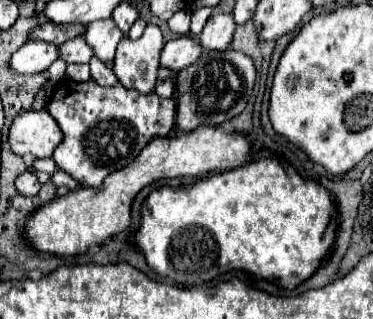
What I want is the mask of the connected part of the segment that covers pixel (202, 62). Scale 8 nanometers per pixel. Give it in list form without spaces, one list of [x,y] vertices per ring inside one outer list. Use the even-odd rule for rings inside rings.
[[[232,48],[224,52],[206,52],[202,54],[196,64],[180,70],[176,74],[176,102],[178,114],[176,124],[180,132],[190,132],[202,124],[224,124],[238,116],[252,94],[256,82],[256,66],[250,56],[244,52],[232,52]]]

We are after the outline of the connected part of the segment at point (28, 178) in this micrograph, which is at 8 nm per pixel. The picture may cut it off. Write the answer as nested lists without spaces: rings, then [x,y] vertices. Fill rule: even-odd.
[[[26,170],[20,178],[16,178],[16,188],[22,196],[36,196],[40,190],[40,182],[36,180],[36,174]]]

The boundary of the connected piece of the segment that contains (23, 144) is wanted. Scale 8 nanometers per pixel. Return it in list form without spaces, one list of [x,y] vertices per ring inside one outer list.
[[[42,108],[42,110],[28,110],[20,114],[14,120],[8,138],[12,150],[20,156],[50,158],[56,144],[60,144],[62,140],[62,132],[56,120],[52,120],[46,108]]]

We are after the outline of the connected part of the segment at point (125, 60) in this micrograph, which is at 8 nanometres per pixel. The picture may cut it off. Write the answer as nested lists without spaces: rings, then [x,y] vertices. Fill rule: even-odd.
[[[148,24],[138,40],[124,36],[118,44],[112,68],[118,82],[124,88],[134,88],[138,92],[154,92],[162,48],[164,38],[160,28],[154,24]]]

